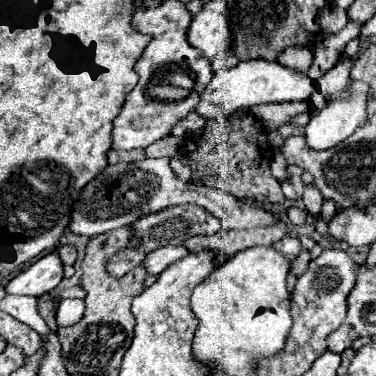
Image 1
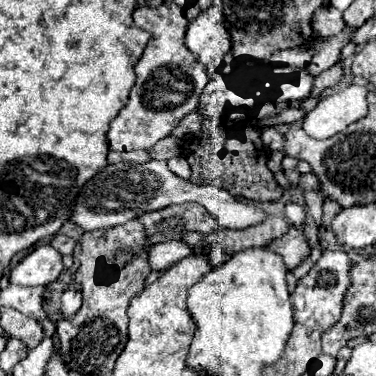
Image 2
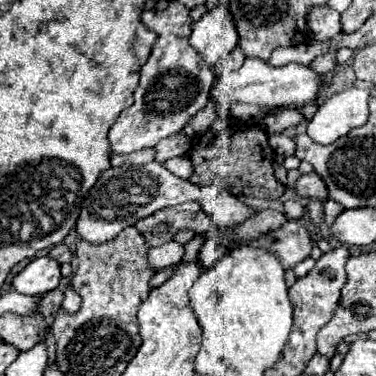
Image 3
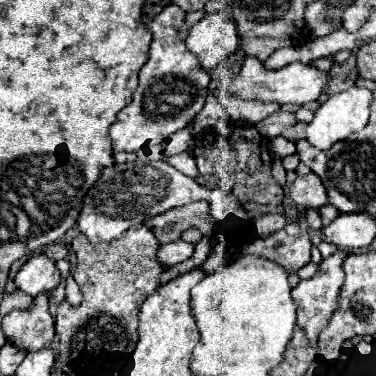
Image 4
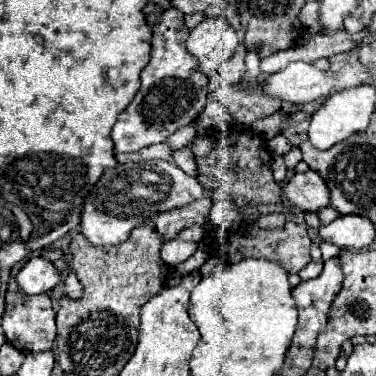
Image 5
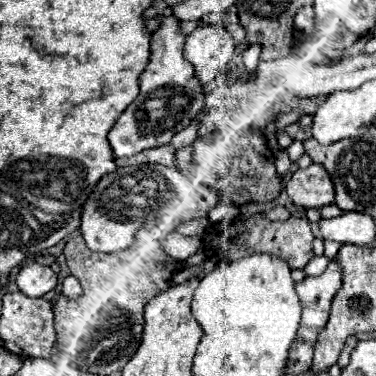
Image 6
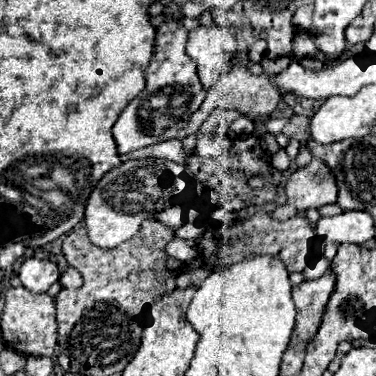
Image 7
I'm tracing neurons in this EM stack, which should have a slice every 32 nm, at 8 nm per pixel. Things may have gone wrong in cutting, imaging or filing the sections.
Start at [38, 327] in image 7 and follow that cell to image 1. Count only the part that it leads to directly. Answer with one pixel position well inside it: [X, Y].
[16, 332]

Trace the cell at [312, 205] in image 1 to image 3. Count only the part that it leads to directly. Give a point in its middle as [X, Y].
[315, 208]

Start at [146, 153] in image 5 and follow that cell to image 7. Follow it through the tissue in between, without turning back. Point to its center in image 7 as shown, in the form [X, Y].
[173, 150]

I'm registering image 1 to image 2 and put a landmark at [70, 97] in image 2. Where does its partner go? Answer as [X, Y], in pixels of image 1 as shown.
[71, 96]

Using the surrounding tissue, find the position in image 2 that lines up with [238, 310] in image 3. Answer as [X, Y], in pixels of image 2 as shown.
[239, 310]

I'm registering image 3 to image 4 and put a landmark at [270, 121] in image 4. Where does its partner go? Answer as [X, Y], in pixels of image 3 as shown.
[272, 119]

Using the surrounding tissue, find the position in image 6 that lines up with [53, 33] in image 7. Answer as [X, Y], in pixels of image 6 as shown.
[49, 39]

